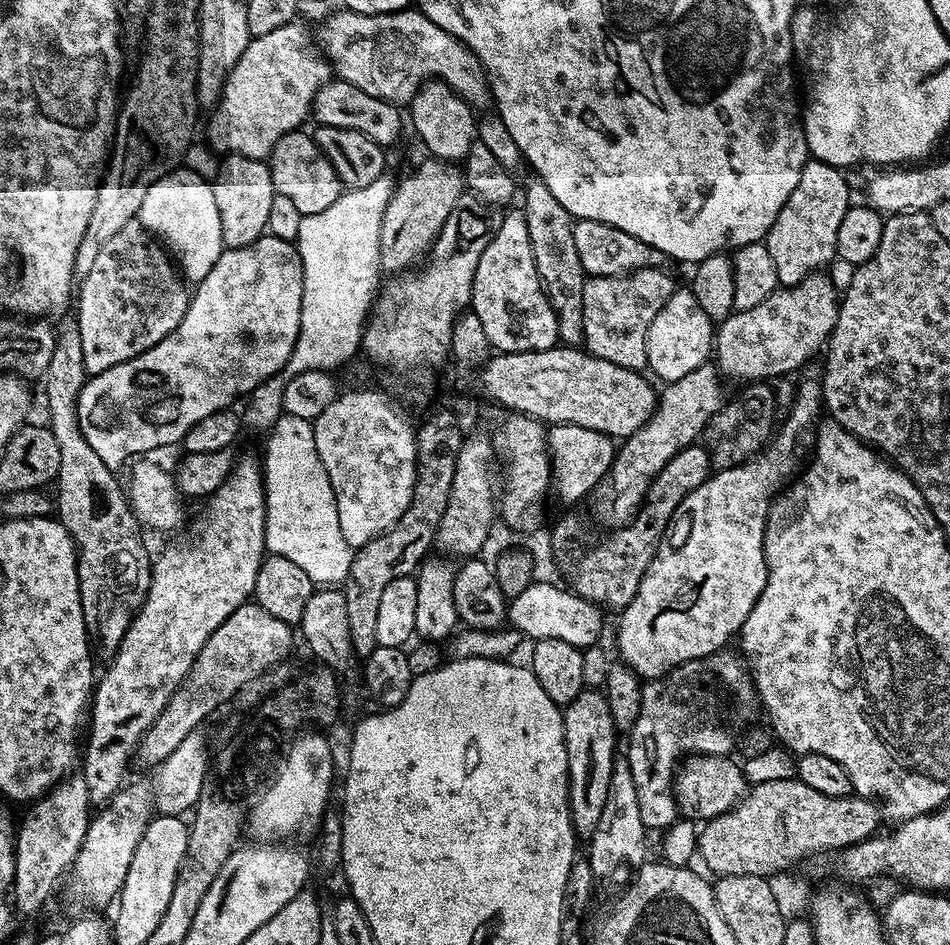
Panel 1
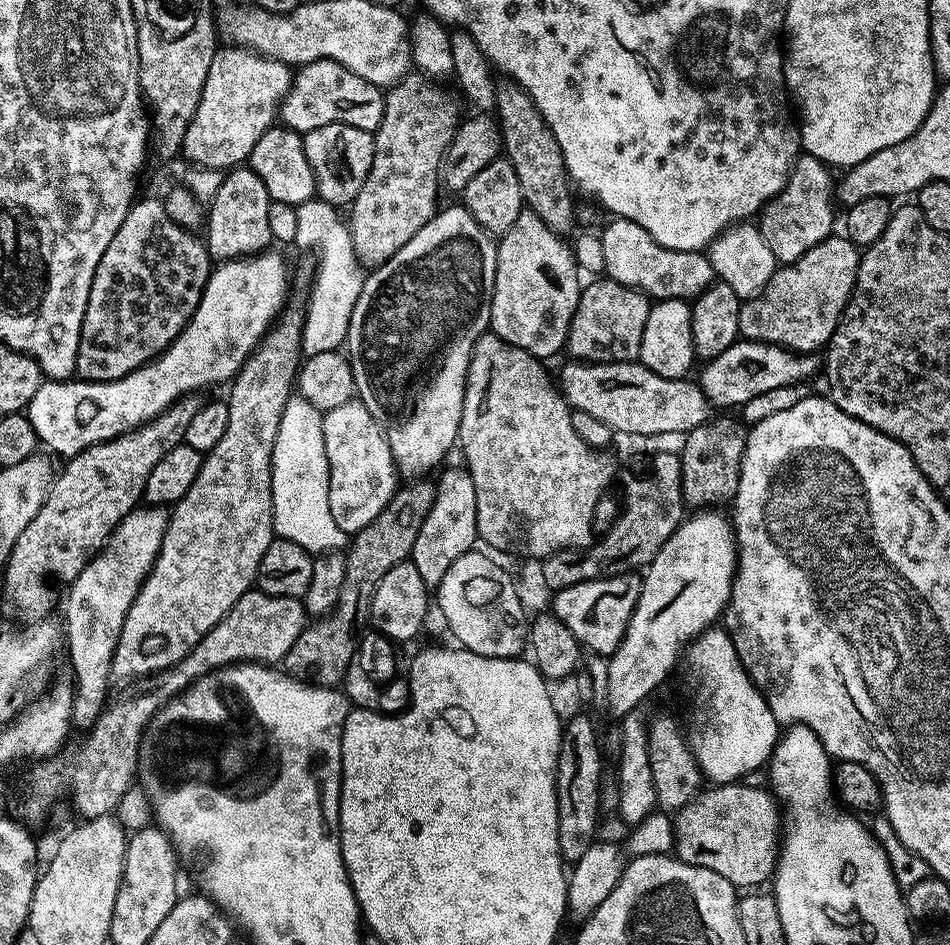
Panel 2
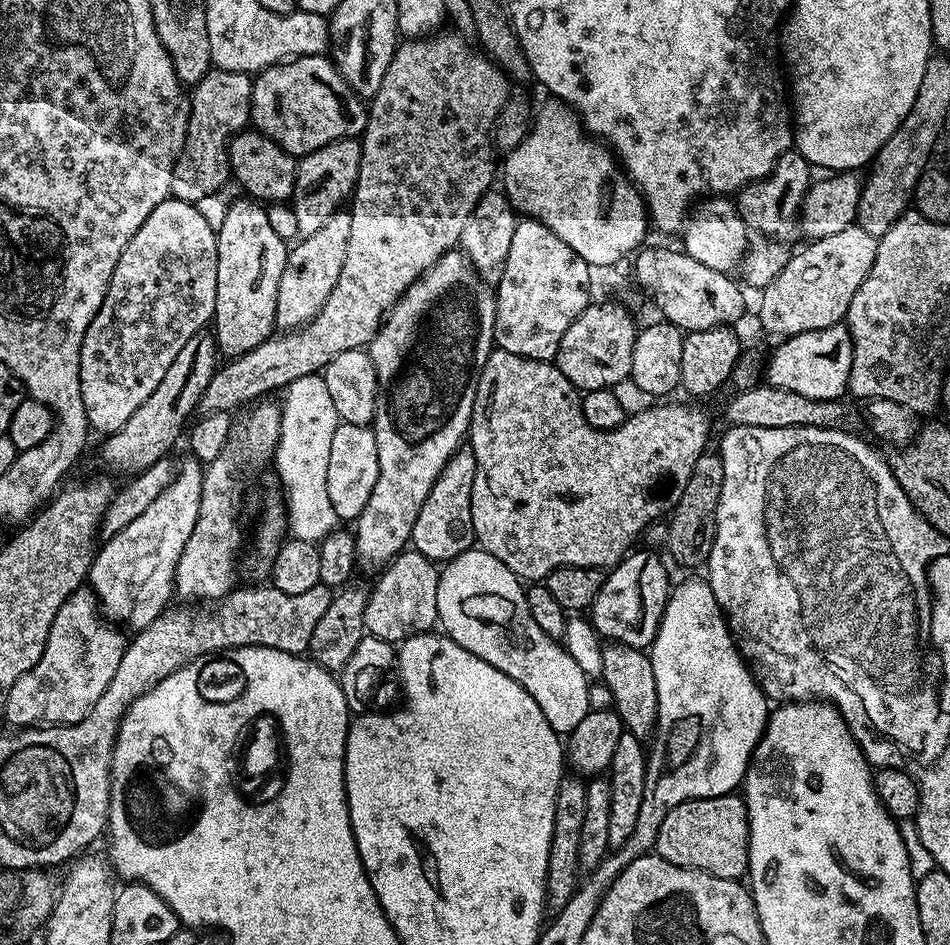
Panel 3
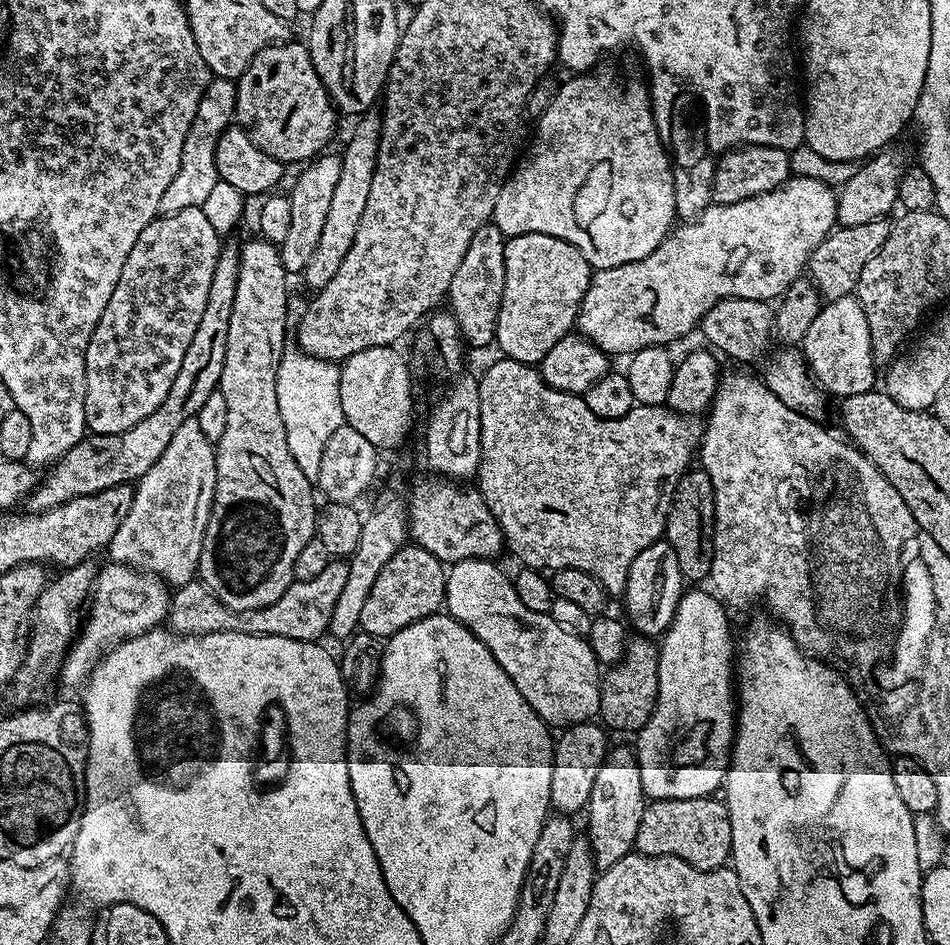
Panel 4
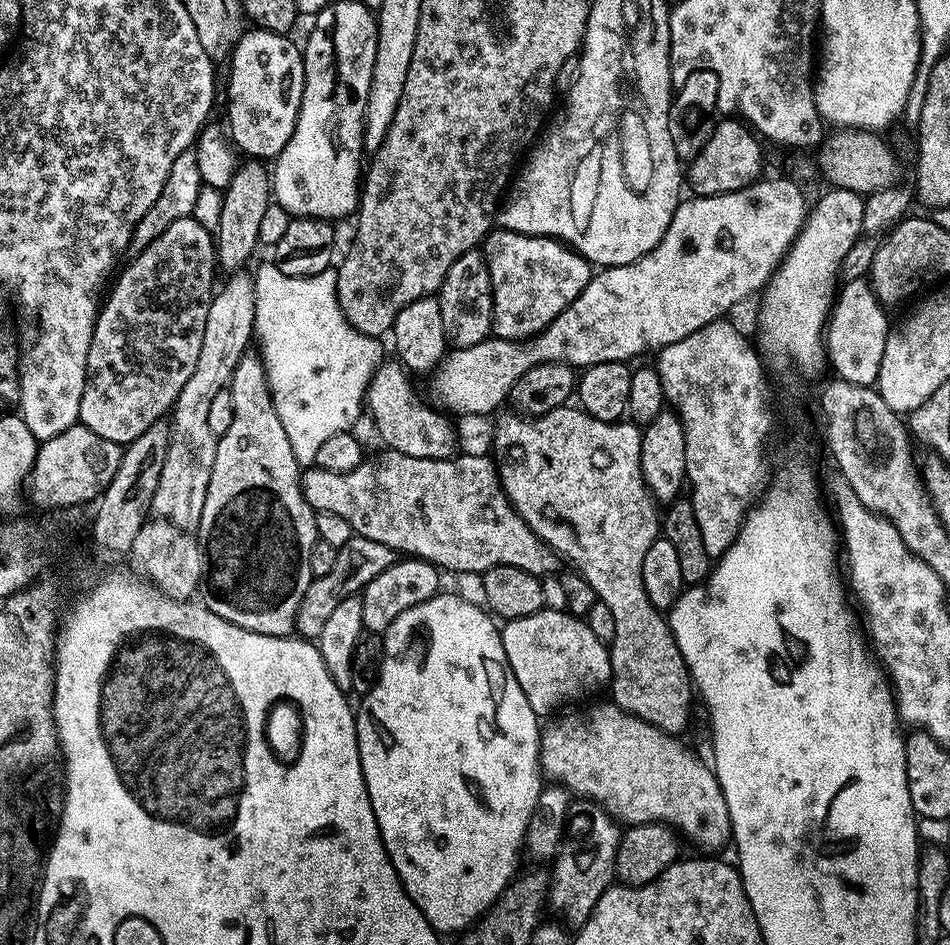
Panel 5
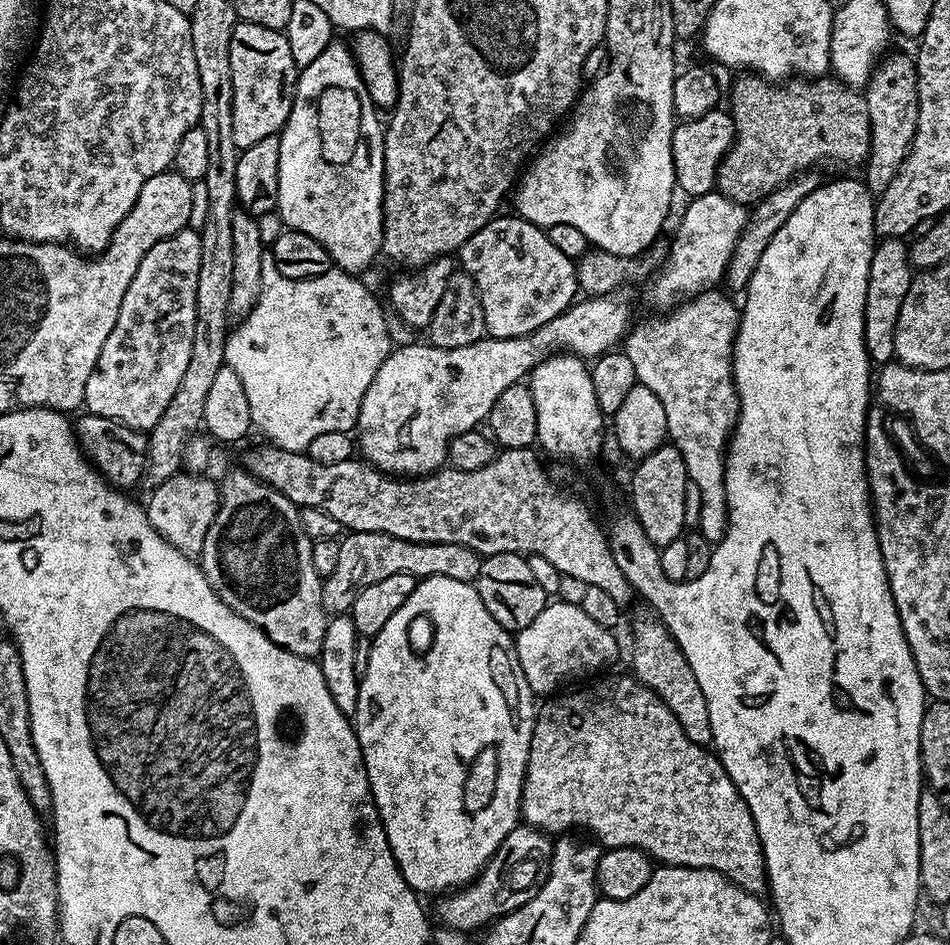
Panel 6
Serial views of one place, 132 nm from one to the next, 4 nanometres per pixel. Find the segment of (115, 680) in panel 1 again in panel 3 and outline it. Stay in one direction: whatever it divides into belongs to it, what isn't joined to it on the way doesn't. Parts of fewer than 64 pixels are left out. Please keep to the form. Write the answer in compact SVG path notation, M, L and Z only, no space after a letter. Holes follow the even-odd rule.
M348 210L330 214L318 234L297 239L291 245L286 258L286 270L282 270L282 278L278 282L277 329L302 328L320 313L322 306L326 306L326 298L330 298L330 290L334 290L334 285L338 283L338 274L342 274L342 265L346 263L351 217L351 211ZM264 398L253 403L243 413L245 416L241 420L240 417L233 419L230 438L226 438L222 454L207 461L198 522L194 522L194 534L190 534L190 542L186 542L186 550L182 550L182 558L176 567L174 592L177 597L184 599L181 601L196 602L196 599L200 599L219 602L233 591L237 583L238 561L242 556L240 543L244 540L244 532L240 529L244 491L248 488L248 480L255 478L259 468L267 464L269 467L280 440L280 404L270 399Z

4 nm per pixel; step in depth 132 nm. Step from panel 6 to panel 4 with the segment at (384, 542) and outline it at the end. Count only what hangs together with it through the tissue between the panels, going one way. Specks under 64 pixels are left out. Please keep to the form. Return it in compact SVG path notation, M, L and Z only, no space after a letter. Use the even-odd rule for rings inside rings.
M344 558L329 559L326 570L318 574L318 578L309 580L293 580L292 585L274 602L265 608L259 608L253 612L231 612L214 594L205 586L204 581L197 578L188 584L179 585L171 593L168 601L167 627L171 631L182 636L205 636L215 632L248 632L251 636L277 636L278 638L290 638L291 640L310 640L313 642L321 639L320 635L325 635L330 626L330 614L334 614L334 602L338 594L342 594L342 586L346 586L346 574L348 573L348 560Z

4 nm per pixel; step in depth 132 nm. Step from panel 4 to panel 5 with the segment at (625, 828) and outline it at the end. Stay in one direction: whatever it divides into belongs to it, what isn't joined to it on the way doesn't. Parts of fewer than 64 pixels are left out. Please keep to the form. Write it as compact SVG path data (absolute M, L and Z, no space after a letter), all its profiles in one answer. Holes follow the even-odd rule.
M592 806L588 816L576 820L576 832L584 836L573 852L565 851L555 861L556 869L550 872L550 908L561 912L569 925L585 924L602 894L613 887L616 874L616 855L622 835L622 828L607 808ZM565 855L565 856L564 856ZM564 856L564 857L563 857ZM561 859L561 860L560 860ZM560 860L560 861L559 861ZM568 920L569 921L568 921ZM572 923L572 924L571 924Z

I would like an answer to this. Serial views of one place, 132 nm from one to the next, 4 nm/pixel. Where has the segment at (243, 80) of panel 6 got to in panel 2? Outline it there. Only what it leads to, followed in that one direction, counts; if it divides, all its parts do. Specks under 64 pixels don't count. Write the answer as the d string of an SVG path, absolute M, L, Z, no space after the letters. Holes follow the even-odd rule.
M315 60L303 65L293 75L292 84L284 95L278 113L283 127L301 134L318 130L318 126L345 124L358 126L358 130L375 133L384 113L384 92L378 86L358 78L346 66L333 60ZM284 119L284 120L283 120Z

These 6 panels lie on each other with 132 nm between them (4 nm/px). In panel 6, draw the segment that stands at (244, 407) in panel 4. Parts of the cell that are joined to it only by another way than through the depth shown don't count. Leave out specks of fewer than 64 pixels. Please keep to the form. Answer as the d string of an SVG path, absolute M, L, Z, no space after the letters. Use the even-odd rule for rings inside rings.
M246 470L239 471L230 473L225 478L224 484L222 480L219 485L220 505L214 514L214 522L204 539L204 549L200 551L198 563L203 568L204 576L210 582L210 586L220 596L220 601L226 606L230 606L230 610L234 610L242 618L246 618L251 624L261 628L279 648L293 652L295 656L319 657L322 650L322 638L326 638L326 626L330 619L330 613L322 606L322 577L318 574L318 570L314 570L314 562L312 561L313 540L306 534L306 530L302 530L300 509L297 508L294 502L290 502L290 498L278 494L278 490L274 490L269 484L258 479L257 476L251 476Z

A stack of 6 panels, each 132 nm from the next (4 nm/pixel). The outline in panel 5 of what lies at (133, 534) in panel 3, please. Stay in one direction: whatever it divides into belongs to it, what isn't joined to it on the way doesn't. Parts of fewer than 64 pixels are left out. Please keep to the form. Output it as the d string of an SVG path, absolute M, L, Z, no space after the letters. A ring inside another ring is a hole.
M248 270L231 273L224 285L215 289L212 305L206 314L206 330L202 338L202 351L198 354L198 366L194 374L190 374L190 382L182 386L182 394L178 394L176 403L170 413L170 442L166 450L166 458L162 462L162 470L158 474L158 486L152 495L151 511L161 520L167 520L177 530L194 530L200 525L202 506L206 506L206 494L210 486L210 470L214 466L216 441L218 437L210 430L210 402L218 393L225 391L232 380L232 375L241 357L246 354L249 344L254 338L256 326L256 294L257 281L252 280Z

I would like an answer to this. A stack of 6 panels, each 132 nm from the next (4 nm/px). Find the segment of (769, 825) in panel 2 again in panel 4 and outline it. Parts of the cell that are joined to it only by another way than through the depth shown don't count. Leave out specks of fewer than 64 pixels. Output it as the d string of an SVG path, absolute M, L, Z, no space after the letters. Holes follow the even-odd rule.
M712 796L682 798L681 800L654 800L645 807L642 823L638 826L635 851L642 856L677 856L698 870L714 870L725 867L732 854L732 831L728 805L723 799Z

